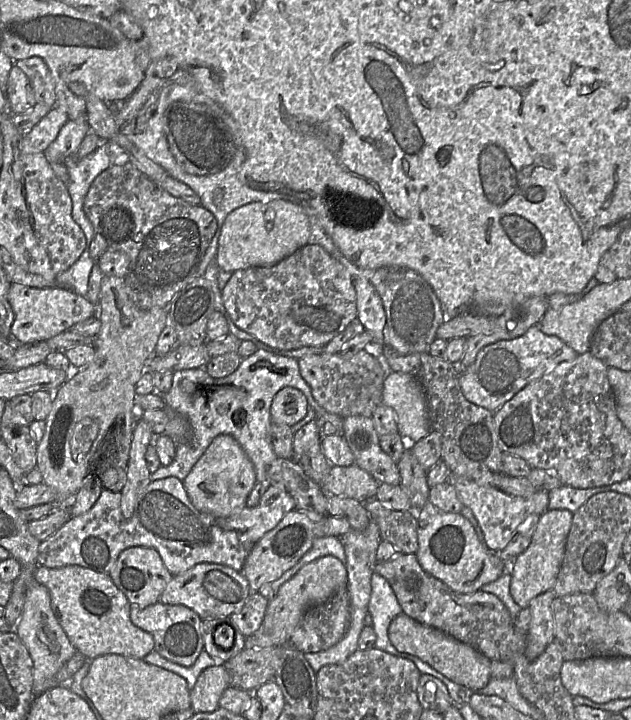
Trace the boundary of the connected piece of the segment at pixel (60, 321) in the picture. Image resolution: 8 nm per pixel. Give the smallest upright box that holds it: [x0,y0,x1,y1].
[7,284,98,344]

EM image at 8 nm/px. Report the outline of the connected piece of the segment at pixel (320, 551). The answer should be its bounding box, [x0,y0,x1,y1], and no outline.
[270,536,347,594]

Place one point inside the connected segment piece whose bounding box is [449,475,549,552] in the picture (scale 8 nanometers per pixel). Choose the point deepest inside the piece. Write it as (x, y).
(499, 515)

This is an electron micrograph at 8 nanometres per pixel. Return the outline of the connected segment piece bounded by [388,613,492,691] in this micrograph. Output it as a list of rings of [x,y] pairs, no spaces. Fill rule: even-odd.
[[[404,613],[392,620],[388,637],[398,651],[419,657],[456,684],[473,691],[485,687],[491,679],[492,661],[489,658],[449,634],[423,625]]]

